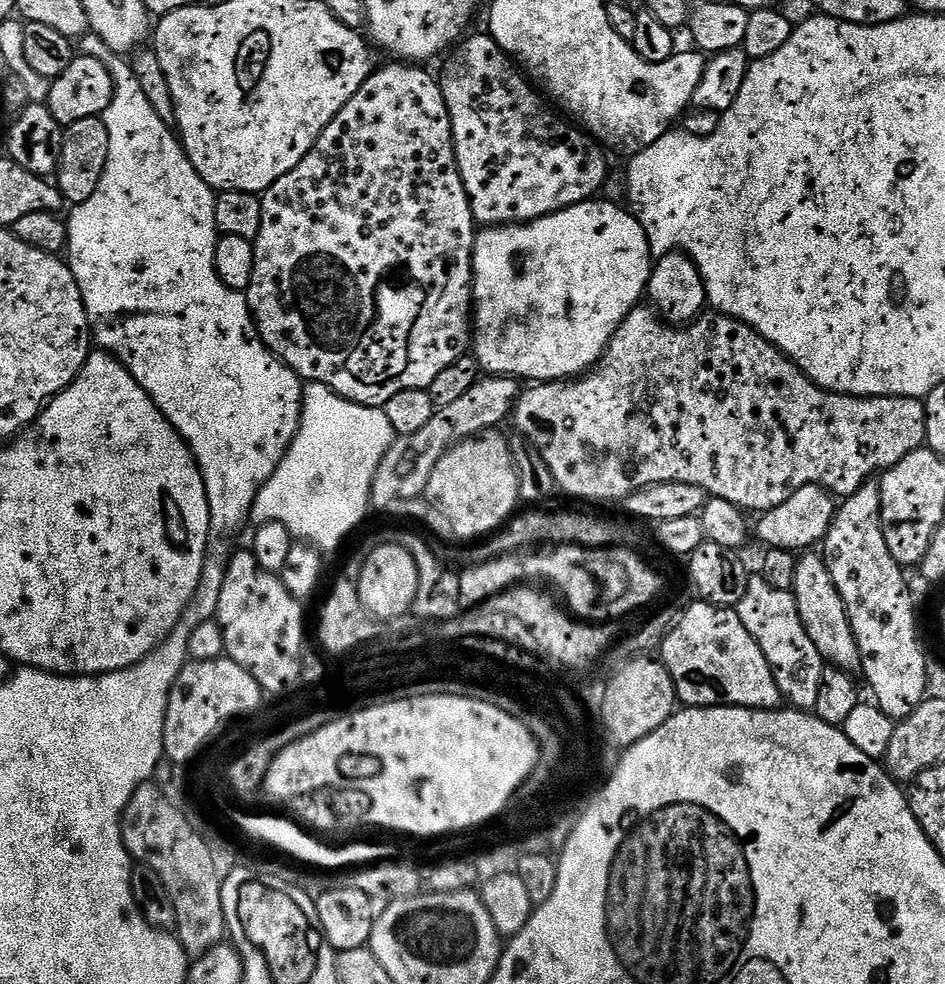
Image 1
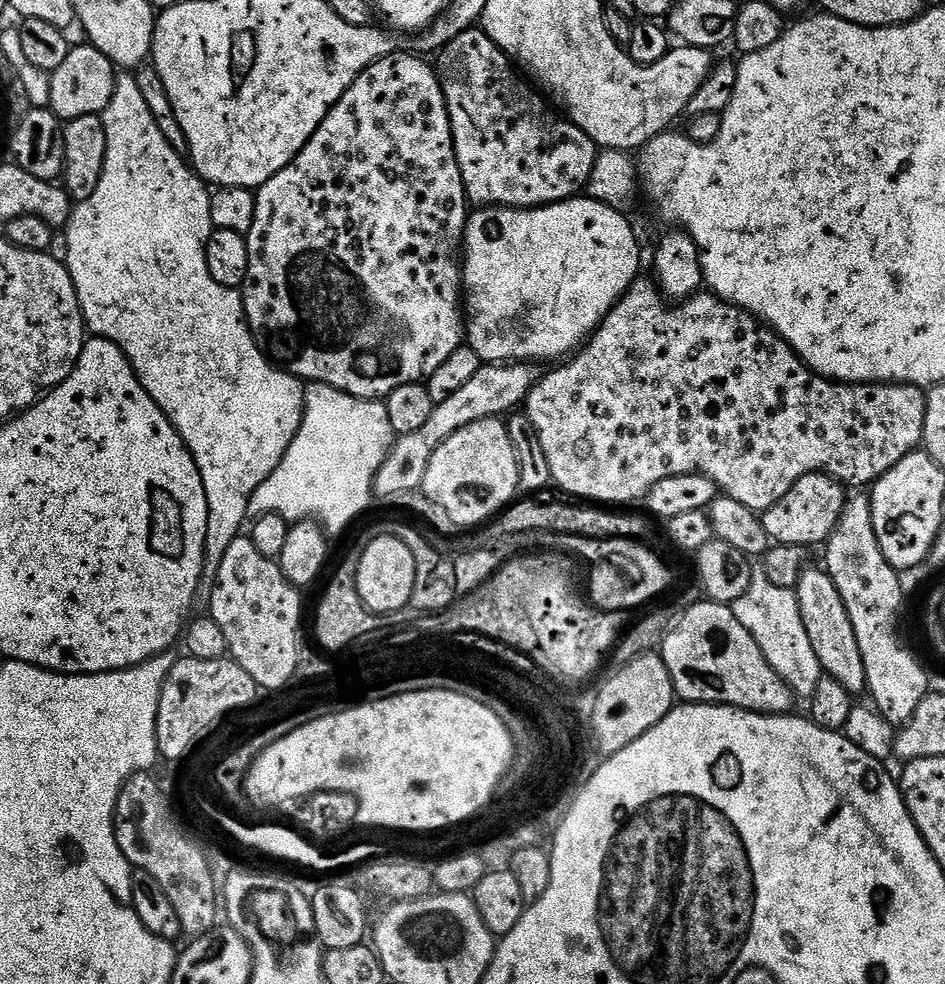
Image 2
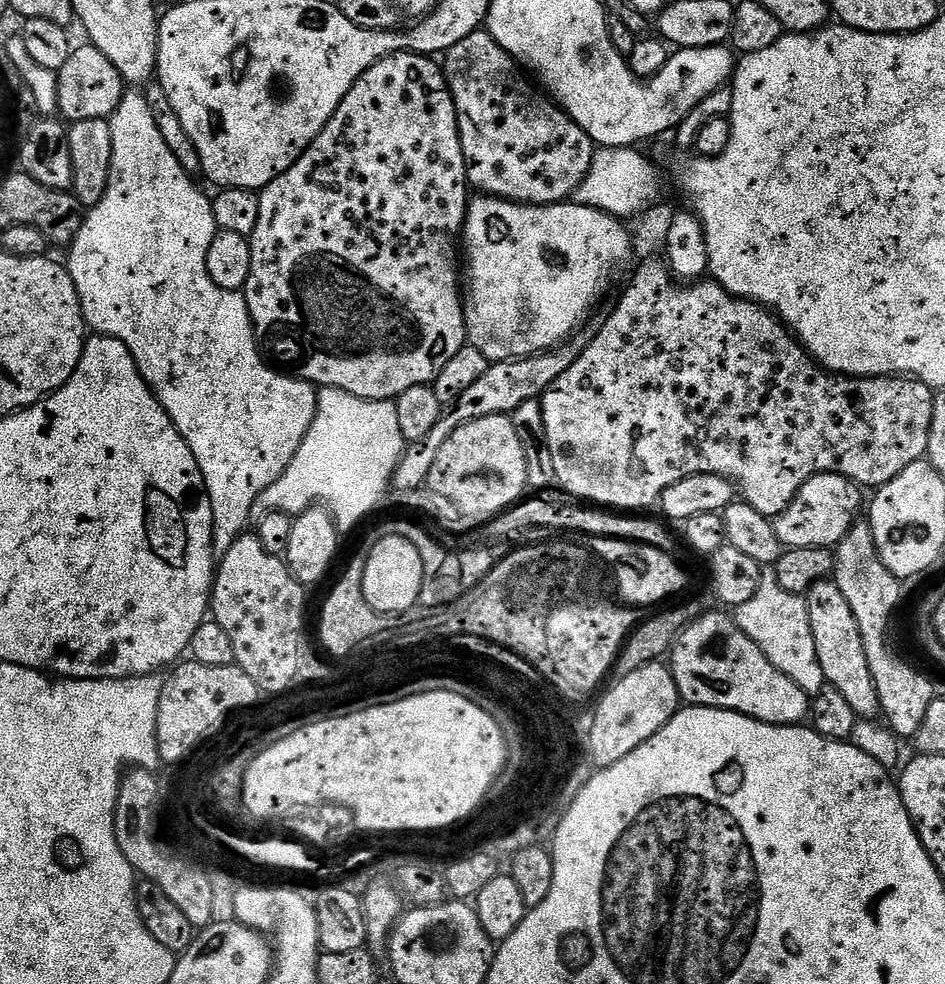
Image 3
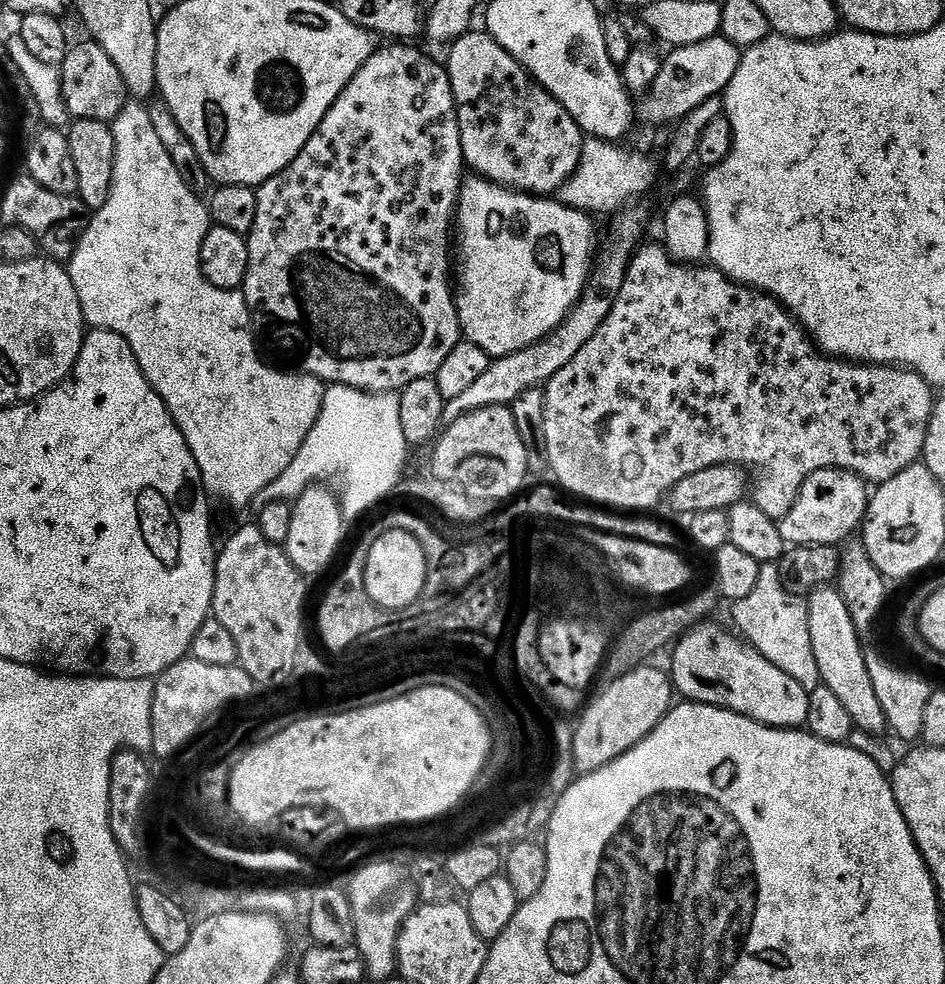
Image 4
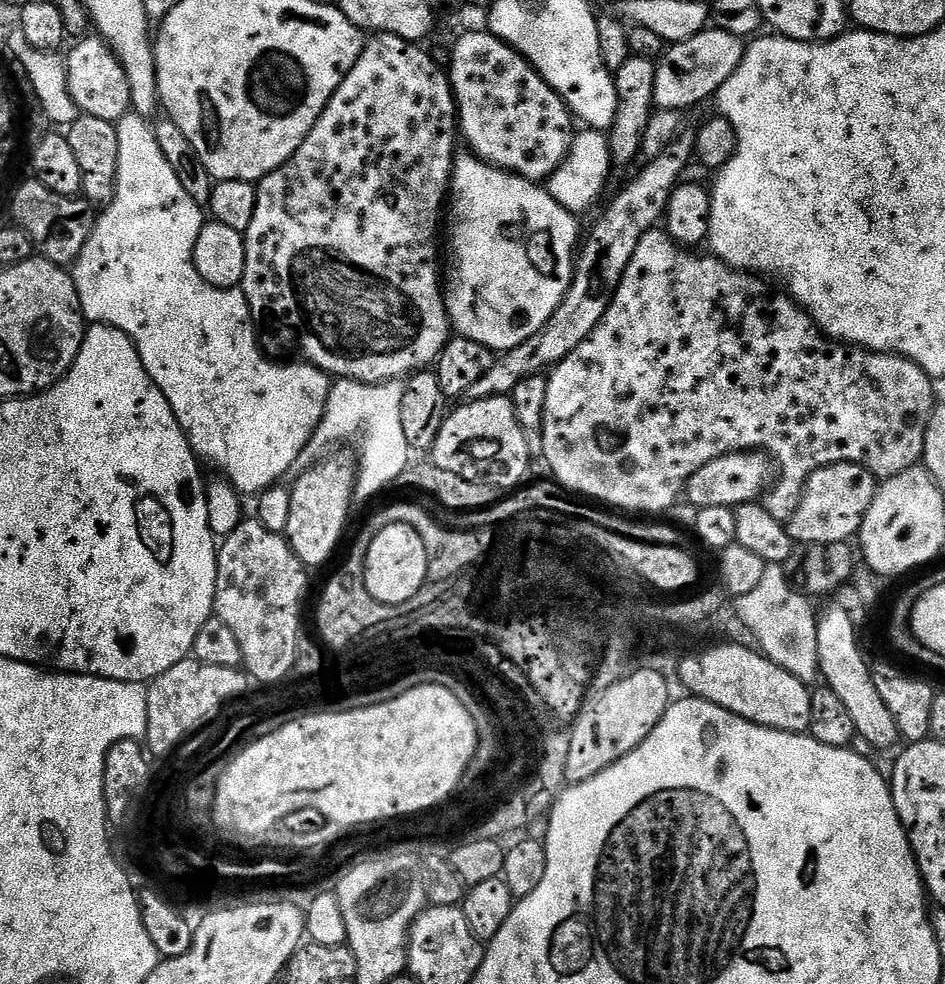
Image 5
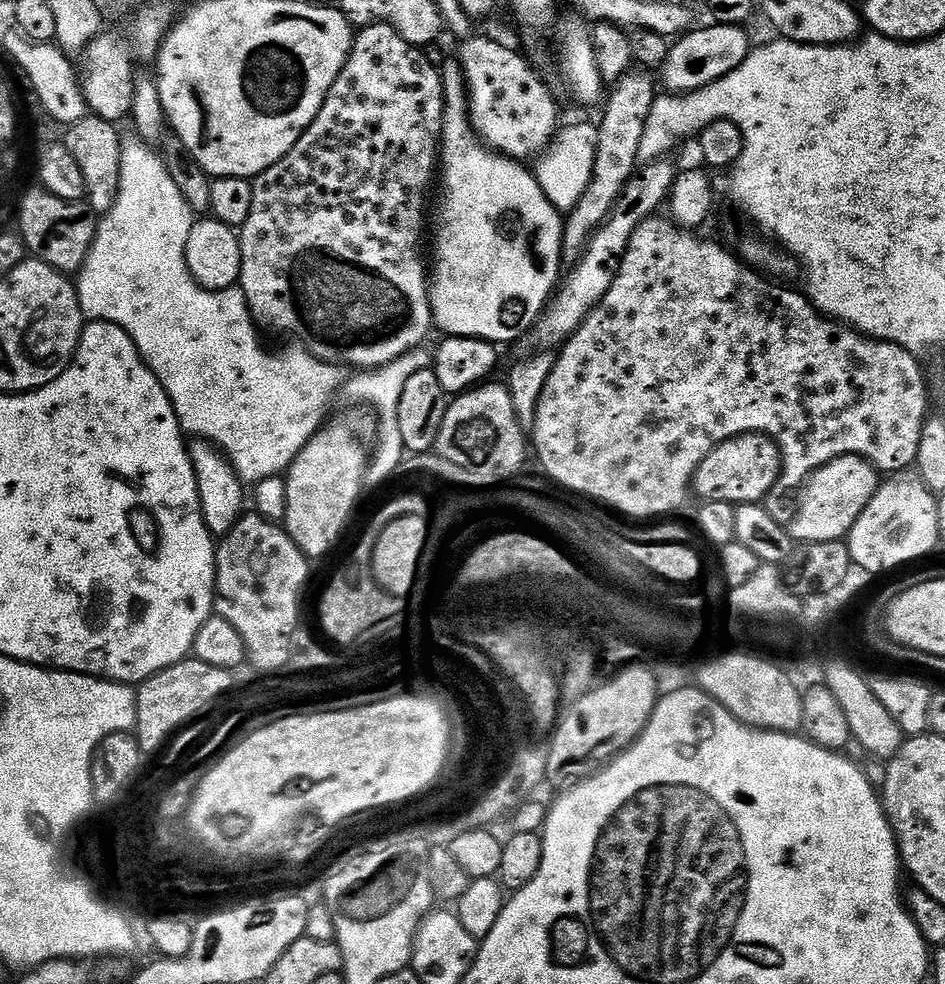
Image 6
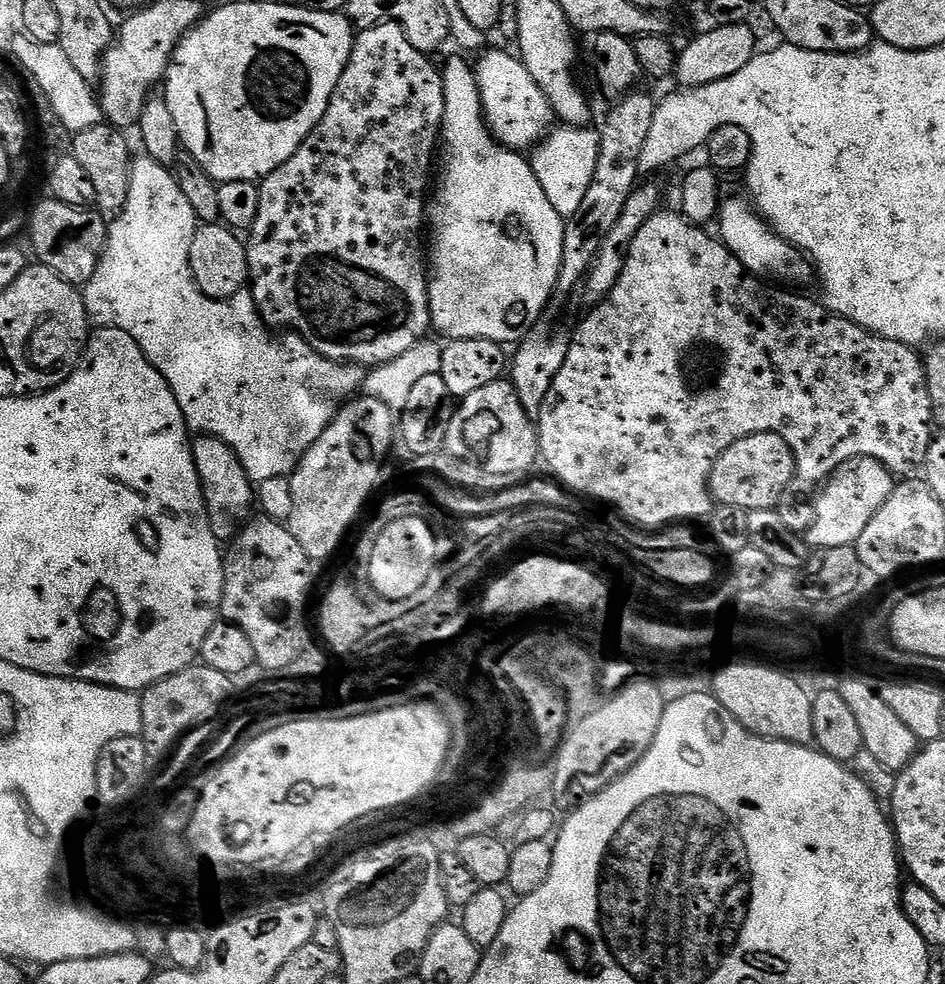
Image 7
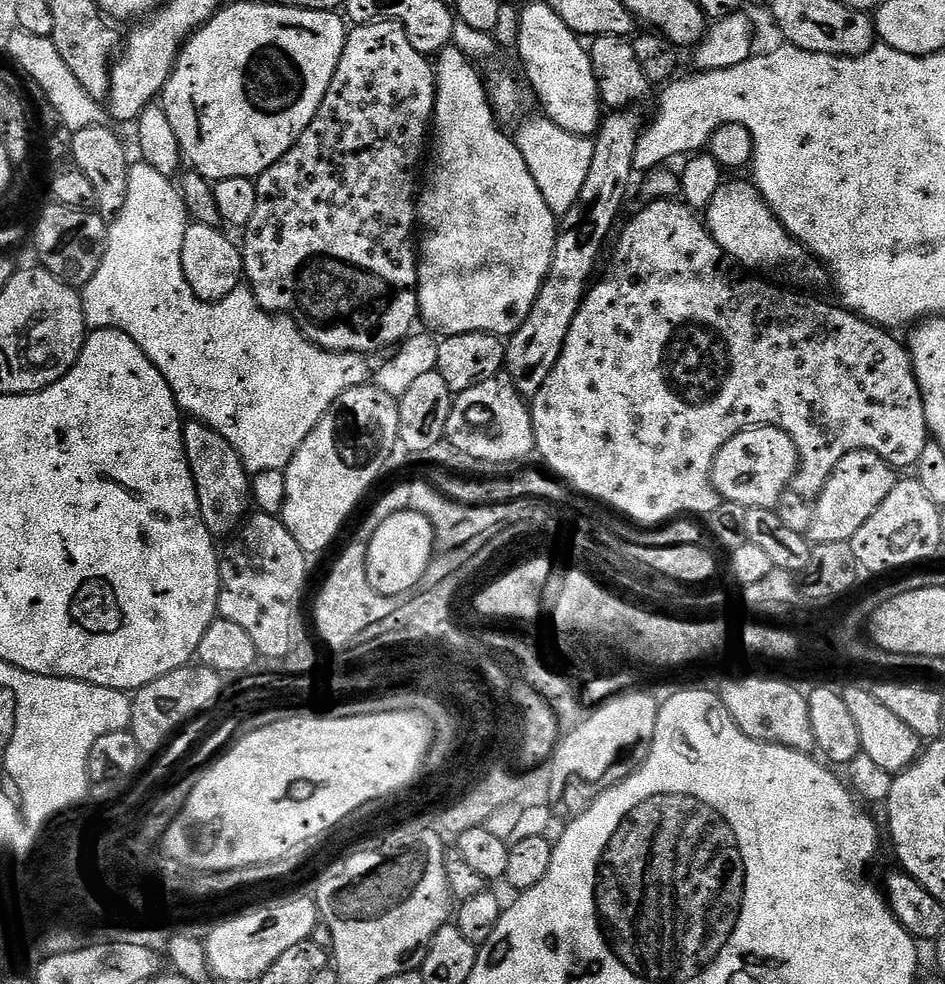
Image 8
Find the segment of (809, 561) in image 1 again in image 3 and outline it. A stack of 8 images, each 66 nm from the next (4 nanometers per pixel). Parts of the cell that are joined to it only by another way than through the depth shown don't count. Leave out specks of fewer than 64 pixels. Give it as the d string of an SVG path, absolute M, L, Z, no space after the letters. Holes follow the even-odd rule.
M832 578L816 583L806 593L806 599L810 610L810 630L814 630L814 646L818 650L818 662L827 687L838 690L838 694L842 694L846 703L856 711L857 717L875 717L880 712L880 699L870 674L870 662L866 662L862 634L858 634L858 622L854 618L854 610L850 610L850 602L842 598L842 590L838 590Z

